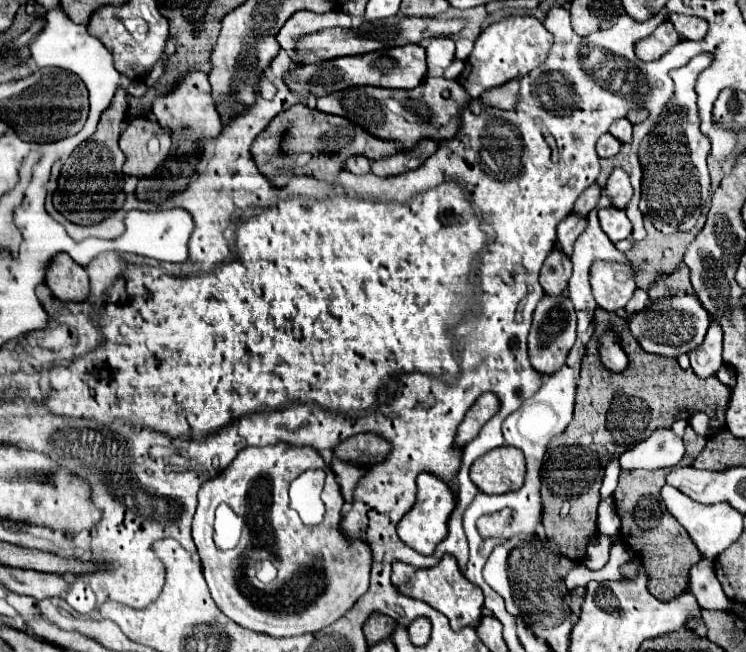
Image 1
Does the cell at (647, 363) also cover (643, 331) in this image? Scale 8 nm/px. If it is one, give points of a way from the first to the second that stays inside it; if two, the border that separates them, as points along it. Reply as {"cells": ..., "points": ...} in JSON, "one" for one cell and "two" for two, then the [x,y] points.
{"cells":"two","points":[[627,319],[633,337],[646,352],[663,356],[664,358],[677,359]]}

